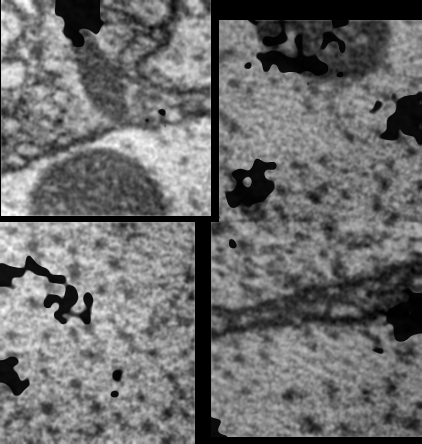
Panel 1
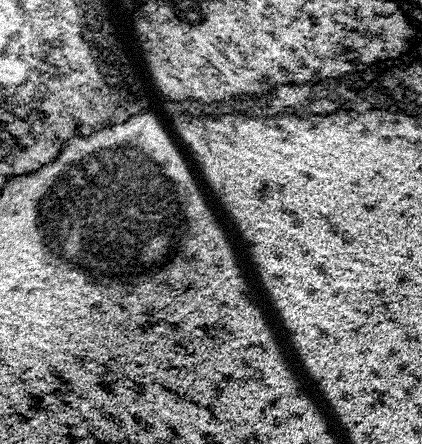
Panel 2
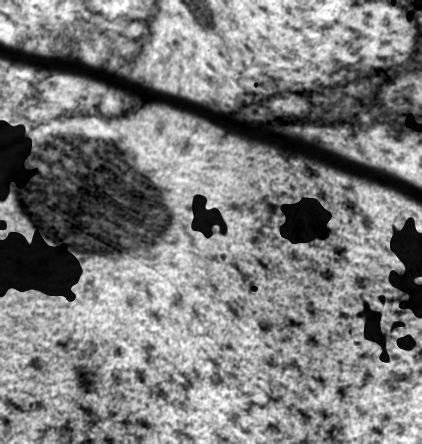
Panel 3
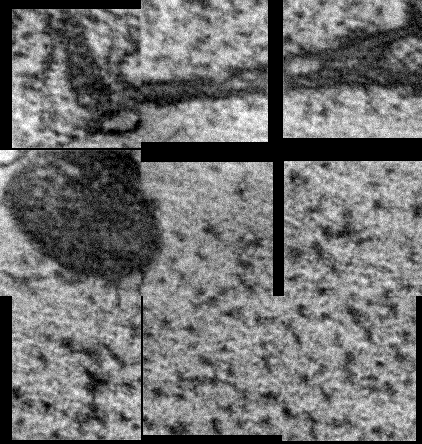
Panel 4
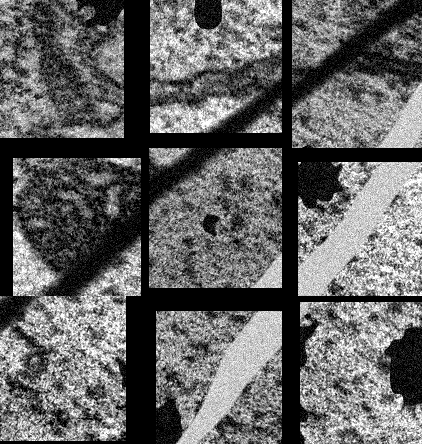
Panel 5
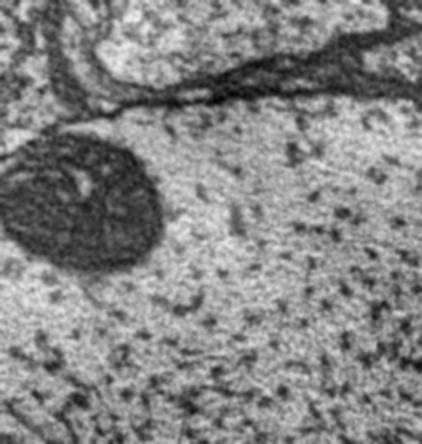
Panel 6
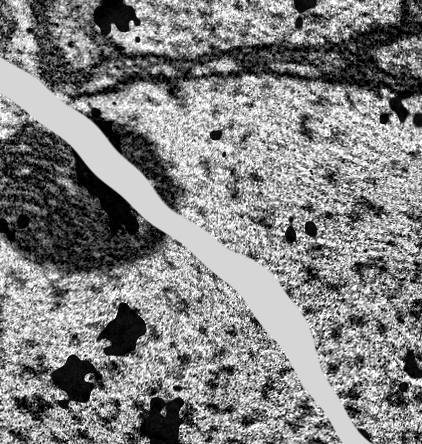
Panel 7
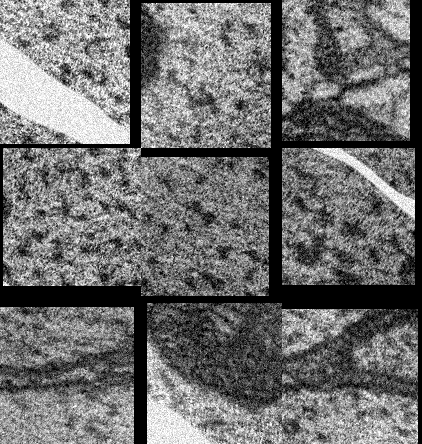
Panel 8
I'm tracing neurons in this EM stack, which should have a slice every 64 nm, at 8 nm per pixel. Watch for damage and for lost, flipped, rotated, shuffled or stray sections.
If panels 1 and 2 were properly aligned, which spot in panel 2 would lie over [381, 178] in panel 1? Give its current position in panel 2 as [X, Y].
[187, 371]

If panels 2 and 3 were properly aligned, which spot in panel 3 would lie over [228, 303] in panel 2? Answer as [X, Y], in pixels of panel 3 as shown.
[202, 289]

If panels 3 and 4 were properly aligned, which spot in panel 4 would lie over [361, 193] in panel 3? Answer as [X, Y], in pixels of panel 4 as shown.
[359, 221]

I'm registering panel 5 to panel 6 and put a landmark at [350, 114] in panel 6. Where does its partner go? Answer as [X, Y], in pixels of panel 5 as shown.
[335, 84]

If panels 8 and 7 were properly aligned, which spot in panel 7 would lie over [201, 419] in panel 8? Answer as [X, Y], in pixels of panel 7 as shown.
[39, 295]

